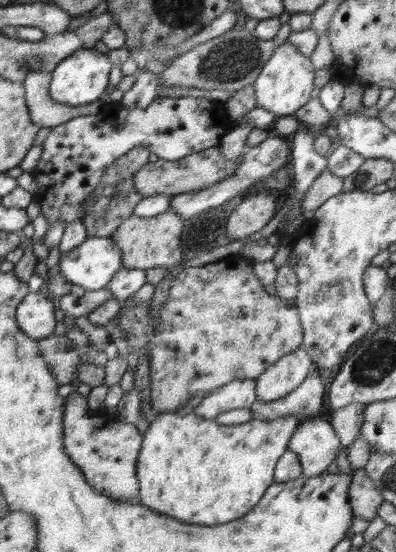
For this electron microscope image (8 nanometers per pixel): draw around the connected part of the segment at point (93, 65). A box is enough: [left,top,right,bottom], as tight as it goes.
[49,48,112,106]

